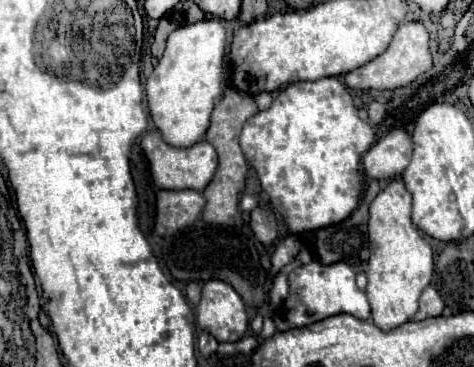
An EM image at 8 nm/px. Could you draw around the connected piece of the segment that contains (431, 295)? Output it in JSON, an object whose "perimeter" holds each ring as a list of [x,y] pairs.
{"perimeter":[[[428,286],[420,296],[420,308],[418,308],[418,312],[414,314],[412,320],[424,320],[424,318],[440,316],[442,308],[444,308],[444,302],[442,302],[440,294],[432,286]]]}

